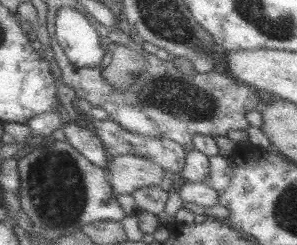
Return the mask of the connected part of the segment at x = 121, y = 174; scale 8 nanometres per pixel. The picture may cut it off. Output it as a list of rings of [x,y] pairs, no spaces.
[[[135,154],[118,155],[110,161],[108,177],[119,194],[132,195],[141,188],[163,185],[167,169],[159,162]]]

